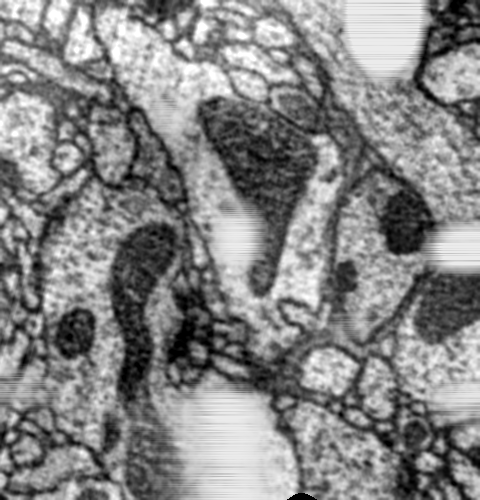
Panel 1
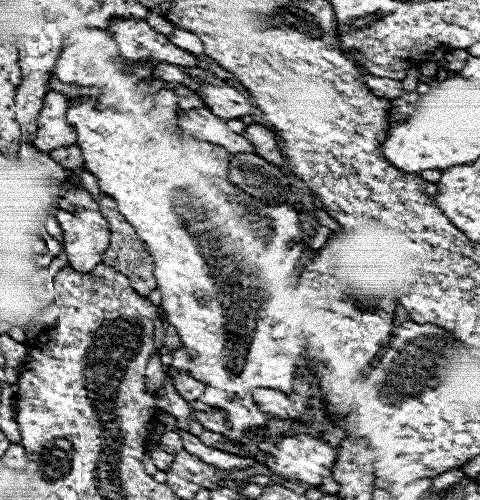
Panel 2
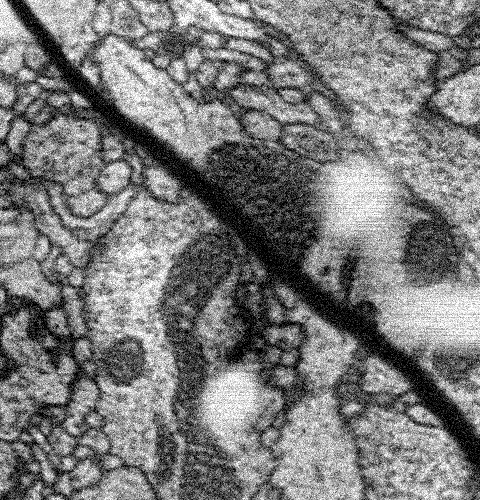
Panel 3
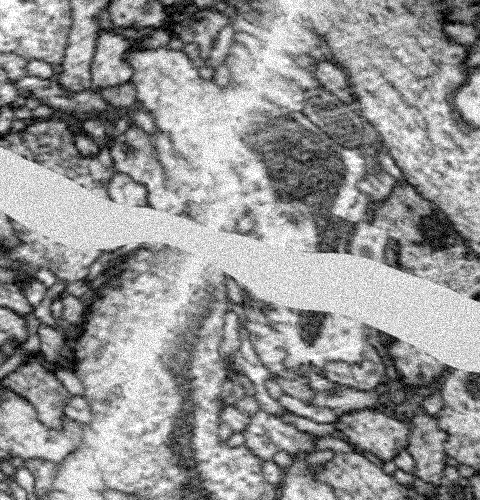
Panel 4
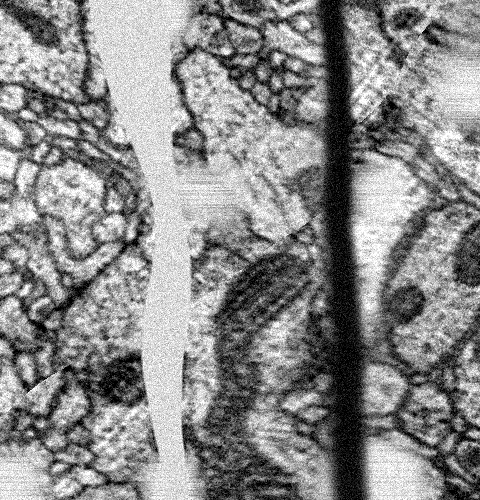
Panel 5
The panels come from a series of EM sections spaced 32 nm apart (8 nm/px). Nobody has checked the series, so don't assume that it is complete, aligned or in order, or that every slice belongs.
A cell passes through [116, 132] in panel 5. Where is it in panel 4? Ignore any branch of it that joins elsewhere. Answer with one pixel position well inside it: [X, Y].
[109, 71]

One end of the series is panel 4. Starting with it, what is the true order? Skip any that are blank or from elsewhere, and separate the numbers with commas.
4, 2, 1, 3, 5

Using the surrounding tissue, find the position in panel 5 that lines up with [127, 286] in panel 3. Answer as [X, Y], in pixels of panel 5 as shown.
[101, 334]

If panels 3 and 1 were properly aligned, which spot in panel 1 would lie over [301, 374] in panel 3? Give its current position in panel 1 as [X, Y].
[243, 366]

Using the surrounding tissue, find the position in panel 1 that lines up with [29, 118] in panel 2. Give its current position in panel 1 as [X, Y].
[58, 28]

